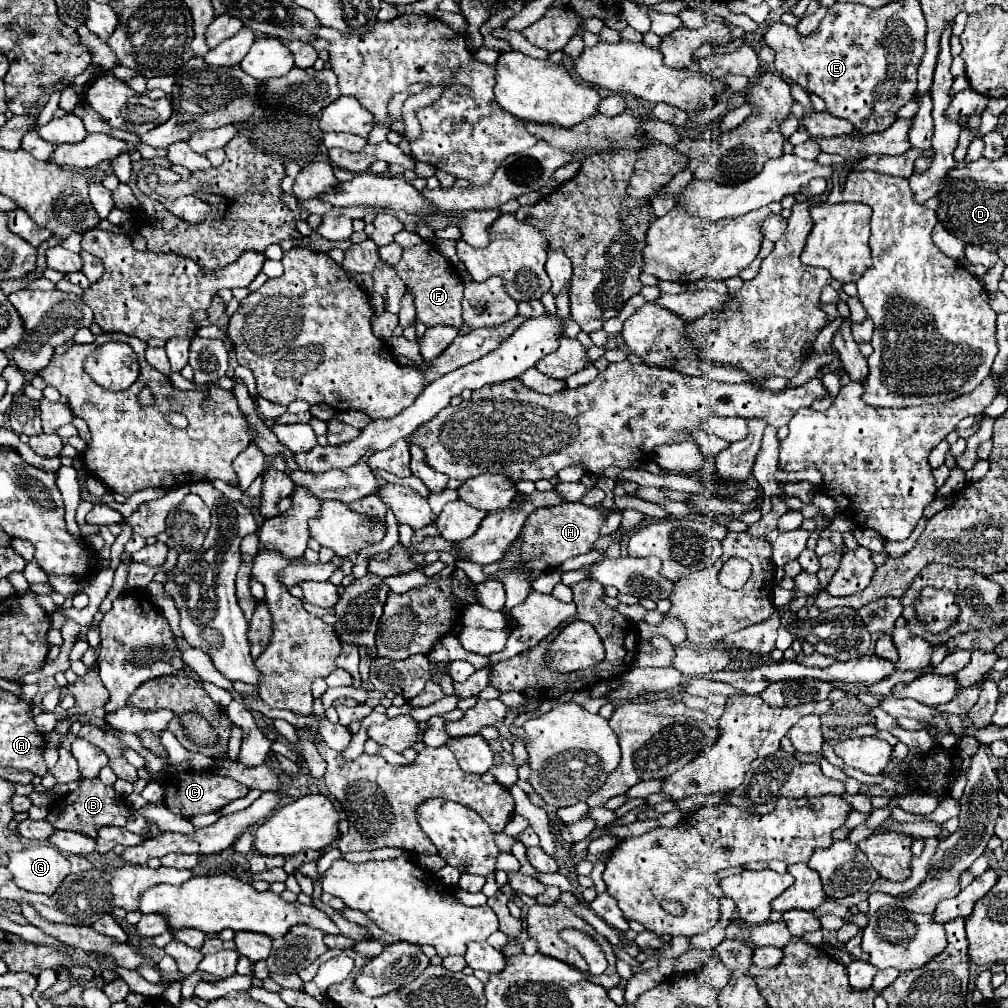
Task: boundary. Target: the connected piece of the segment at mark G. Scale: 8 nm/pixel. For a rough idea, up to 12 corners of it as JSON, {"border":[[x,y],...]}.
{"border":[[52,845],[10,853],[20,889],[54,895],[70,863]]}

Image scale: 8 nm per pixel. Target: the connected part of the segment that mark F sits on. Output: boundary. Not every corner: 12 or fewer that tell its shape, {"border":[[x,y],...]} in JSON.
{"border":[[424,241],[394,265],[416,319],[462,325],[458,271]]}

